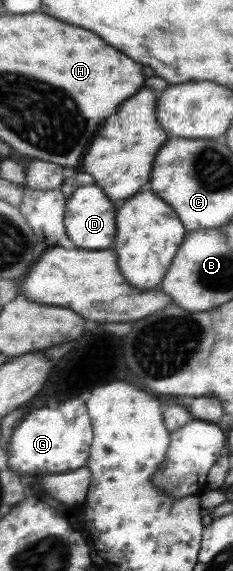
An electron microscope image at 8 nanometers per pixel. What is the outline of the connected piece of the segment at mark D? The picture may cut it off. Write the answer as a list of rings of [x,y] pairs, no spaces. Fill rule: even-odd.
[[[96,184],[78,187],[66,201],[64,226],[76,248],[104,250],[112,246],[116,236],[116,210],[112,206],[112,200],[108,200],[104,190]]]

